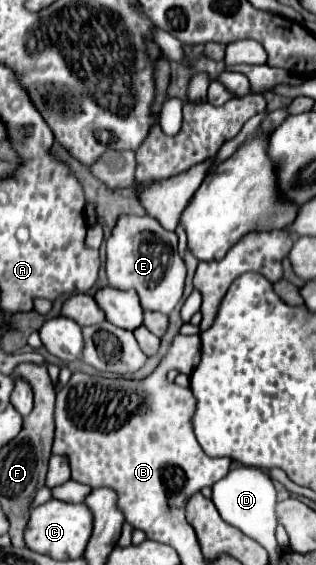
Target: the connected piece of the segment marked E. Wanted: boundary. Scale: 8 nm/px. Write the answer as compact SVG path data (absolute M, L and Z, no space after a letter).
M122 215L106 243L106 273L112 287L128 291L134 289L140 297L144 311L158 311L170 315L182 299L186 265L178 257L178 237L166 231L154 217Z

